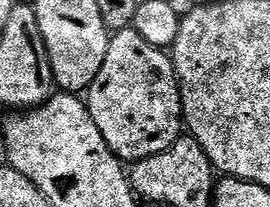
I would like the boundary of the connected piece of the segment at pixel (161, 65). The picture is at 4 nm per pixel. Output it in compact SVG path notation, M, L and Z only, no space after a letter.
M130 27L116 30L109 38L107 59L99 67L99 75L89 85L87 104L103 139L109 149L121 158L122 162L141 161L156 153L167 151L183 135L185 108L181 102L181 83L173 66L173 58L160 45L147 43L143 35Z

